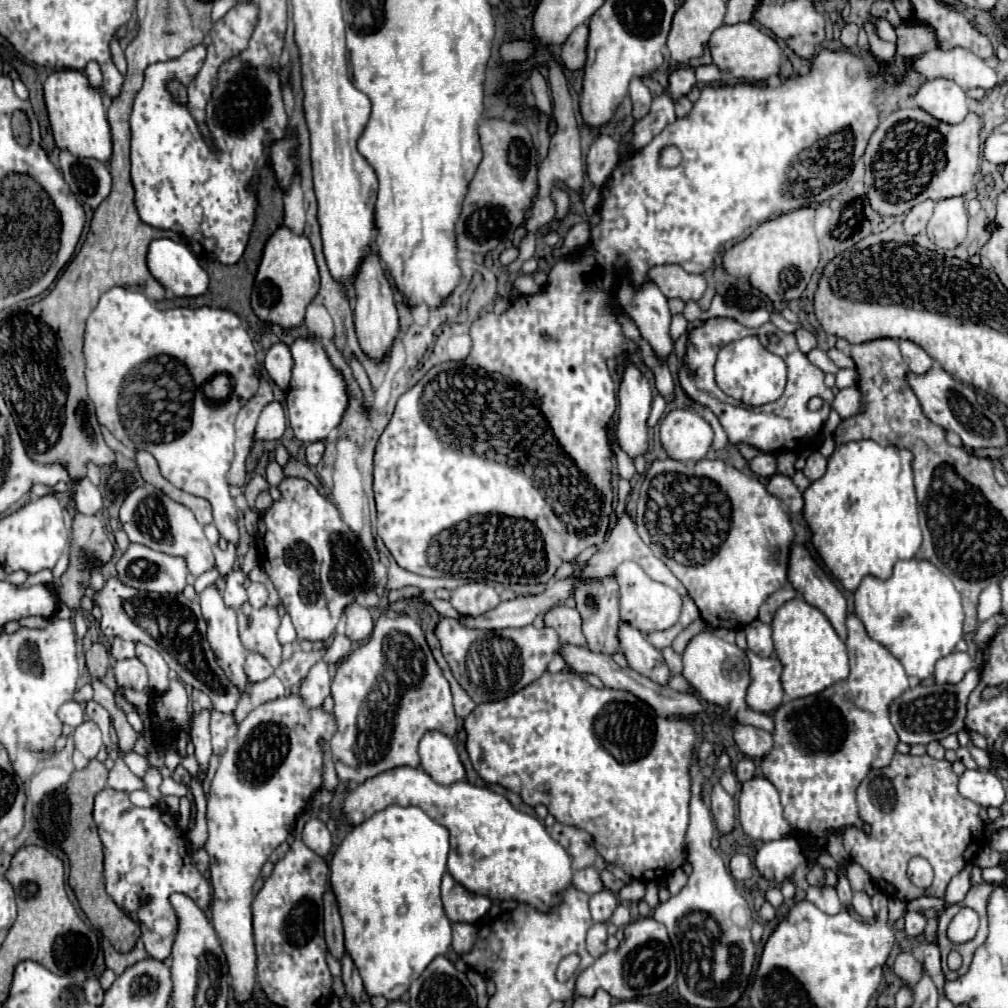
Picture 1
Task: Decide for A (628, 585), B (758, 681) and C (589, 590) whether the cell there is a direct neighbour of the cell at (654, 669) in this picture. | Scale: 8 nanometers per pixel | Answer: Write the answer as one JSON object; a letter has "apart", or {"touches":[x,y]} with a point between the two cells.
{"A":{"touches":[633,625]},"B":"apart","C":{"touches":[617,635]}}

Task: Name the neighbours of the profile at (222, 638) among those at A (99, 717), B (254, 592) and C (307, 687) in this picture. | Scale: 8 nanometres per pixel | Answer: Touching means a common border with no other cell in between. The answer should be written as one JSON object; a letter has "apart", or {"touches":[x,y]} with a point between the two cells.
{"A":"apart","B":"apart","C":"apart"}

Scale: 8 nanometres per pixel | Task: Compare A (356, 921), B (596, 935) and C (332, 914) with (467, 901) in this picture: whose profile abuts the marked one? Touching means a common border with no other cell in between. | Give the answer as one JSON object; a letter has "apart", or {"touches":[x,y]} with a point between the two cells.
{"A":{"touches":[442,900]},"B":"apart","C":"apart"}

